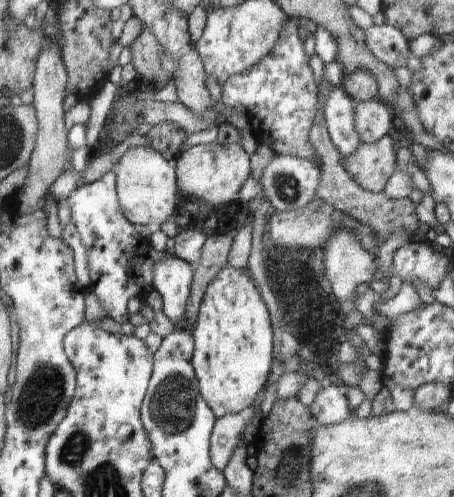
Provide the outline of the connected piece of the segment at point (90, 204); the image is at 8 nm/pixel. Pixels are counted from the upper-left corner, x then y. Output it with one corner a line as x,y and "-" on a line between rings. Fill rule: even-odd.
112,169
98,181
78,186
69,194
67,202
71,210
71,221
87,248
90,292
103,304
107,316
122,325
128,322
130,316
126,310
128,300
138,296
142,290
151,291
153,264
170,254
157,251
148,238
136,232
120,206
117,180
115,170

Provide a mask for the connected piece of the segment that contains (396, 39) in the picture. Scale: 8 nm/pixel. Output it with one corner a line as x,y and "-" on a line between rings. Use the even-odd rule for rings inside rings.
372,25
363,30
364,42
368,50
386,66
405,66
407,56
411,53
409,39
404,38
401,30
392,25

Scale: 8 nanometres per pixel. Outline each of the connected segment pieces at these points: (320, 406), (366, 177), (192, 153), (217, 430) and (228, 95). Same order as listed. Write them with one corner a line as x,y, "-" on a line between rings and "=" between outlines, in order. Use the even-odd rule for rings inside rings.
326,384
318,391
309,409
320,425
335,425
353,414
348,408
346,396
332,384
=
389,135
375,143
360,143
349,157
343,158
346,172
364,190
382,193
397,163
394,141
=
213,143
194,145
180,152
174,162
177,187
180,195
195,196
204,204
211,204
215,208
237,200
237,194
244,181
250,177
249,154
240,143
=
239,413
216,417
209,438
210,458
214,468
223,472
228,464
238,441
242,439
244,427
244,419
=
288,20
282,27
279,39
269,55
261,58
256,66
245,73
228,78
222,86
221,101
228,109
234,106
246,108
249,130
253,137
262,144
270,147
275,154
297,156
311,162
316,159
312,145
309,144
308,133
317,113
316,84
310,68
308,57
304,52
304,42
298,37
298,25

